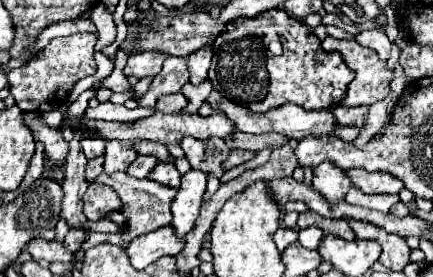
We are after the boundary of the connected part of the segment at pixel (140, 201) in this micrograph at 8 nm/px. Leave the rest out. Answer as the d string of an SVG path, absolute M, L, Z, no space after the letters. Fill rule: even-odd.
M100 173L100 177L96 177L96 181L88 181L88 183L100 183L100 185L108 185L112 187L122 203L124 203L124 215L128 217L128 228L124 233L97 233L89 232L89 238L87 234L86 241L82 244L80 250L87 251L89 248L96 246L100 243L110 243L113 245L126 248L129 243L138 237L138 235L144 235L144 233L150 233L150 231L156 231L158 227L164 227L172 221L172 213L170 213L170 205L176 197L176 189L172 187L164 187L160 183L154 183L150 179L136 179L136 177L130 177L126 173L116 173L116 175L104 175Z

